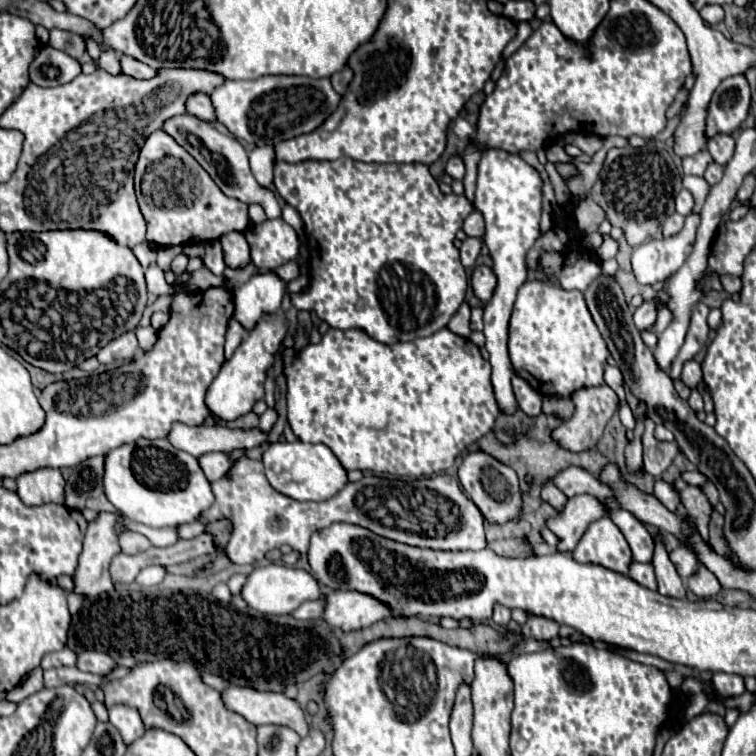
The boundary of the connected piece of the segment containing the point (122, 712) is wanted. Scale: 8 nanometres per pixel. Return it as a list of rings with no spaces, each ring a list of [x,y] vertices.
[[[127,704],[109,706],[109,722],[113,726],[117,726],[125,744],[131,744],[145,732],[145,724],[143,724],[137,708],[131,708]]]

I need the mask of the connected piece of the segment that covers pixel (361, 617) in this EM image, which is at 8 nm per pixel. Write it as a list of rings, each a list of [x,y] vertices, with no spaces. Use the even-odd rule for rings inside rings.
[[[335,590],[325,594],[325,622],[341,630],[359,630],[391,614],[391,608],[371,594],[355,590]]]

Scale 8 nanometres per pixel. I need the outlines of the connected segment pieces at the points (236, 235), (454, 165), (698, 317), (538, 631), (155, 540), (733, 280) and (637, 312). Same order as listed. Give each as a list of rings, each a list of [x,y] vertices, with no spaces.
[[[229,232],[221,238],[221,246],[225,252],[225,262],[231,268],[243,268],[249,264],[249,246],[241,232]]]
[[[451,156],[447,166],[445,166],[445,172],[451,176],[451,178],[457,178],[457,180],[463,180],[465,176],[465,164],[461,160],[461,156]]]
[[[699,302],[695,308],[693,308],[693,314],[691,314],[691,324],[689,324],[689,330],[687,330],[687,338],[685,338],[685,344],[683,348],[679,350],[677,358],[673,360],[671,364],[671,378],[679,378],[681,374],[681,368],[685,362],[693,360],[697,352],[701,352],[707,344],[707,338],[709,338],[709,326],[707,326],[707,316],[709,316],[709,306]]]
[[[527,614],[527,622],[523,624],[523,634],[525,638],[539,638],[539,640],[549,640],[559,634],[559,624],[555,620]]]
[[[137,526],[137,532],[147,536],[153,546],[171,546],[179,540],[177,528],[151,528],[151,526]]]
[[[725,276],[725,278],[721,278],[721,284],[723,284],[723,288],[725,288],[729,294],[737,294],[737,292],[741,292],[741,288],[743,288],[741,278],[737,278],[737,276]]]
[[[655,296],[655,298],[643,300],[643,304],[633,310],[633,322],[641,332],[651,332],[655,320],[657,320],[657,302],[659,302],[659,298]]]

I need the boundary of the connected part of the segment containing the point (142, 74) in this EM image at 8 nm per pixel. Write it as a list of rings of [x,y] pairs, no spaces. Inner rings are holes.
[[[121,56],[119,62],[121,62],[121,72],[123,72],[123,74],[129,74],[129,76],[133,76],[133,78],[151,78],[151,76],[155,74],[153,68],[145,66],[143,62],[137,62],[135,58]]]

